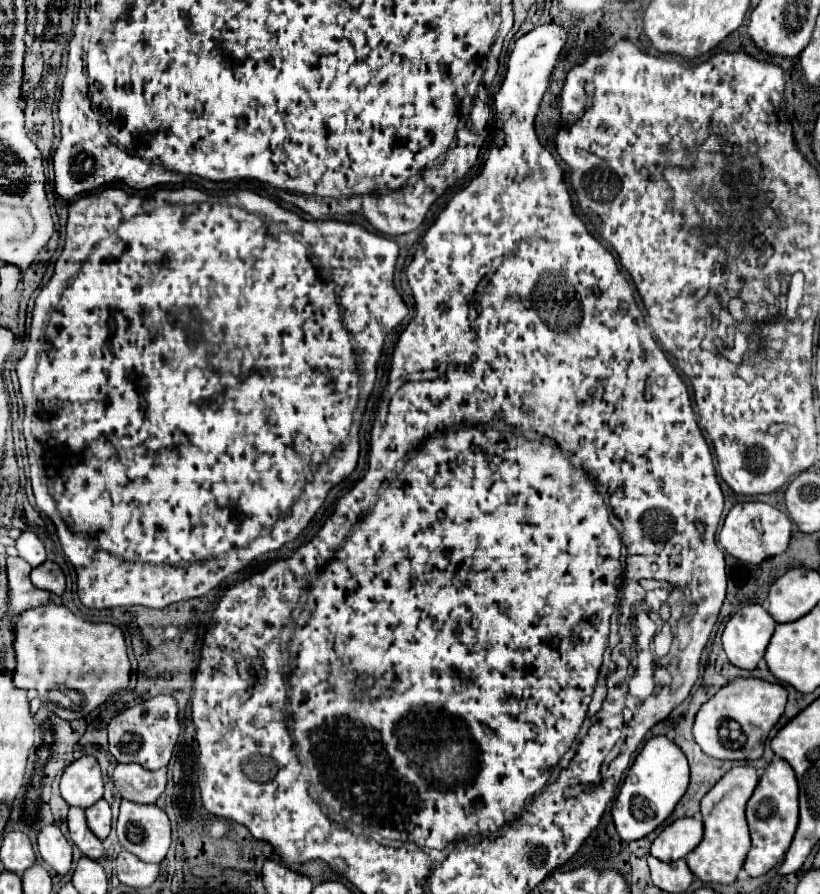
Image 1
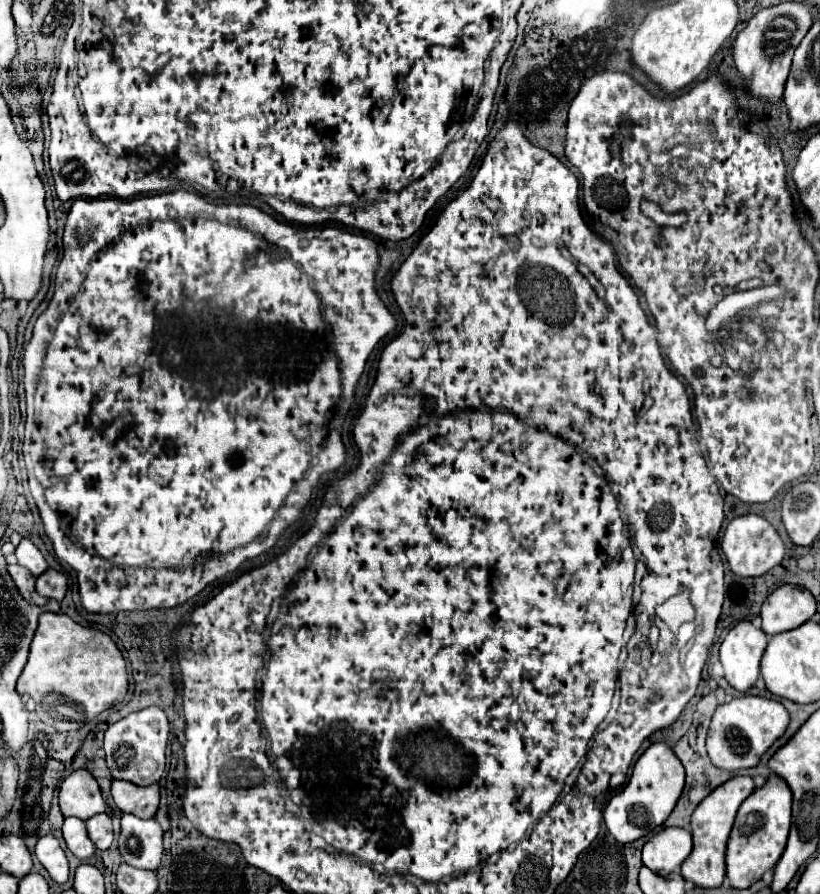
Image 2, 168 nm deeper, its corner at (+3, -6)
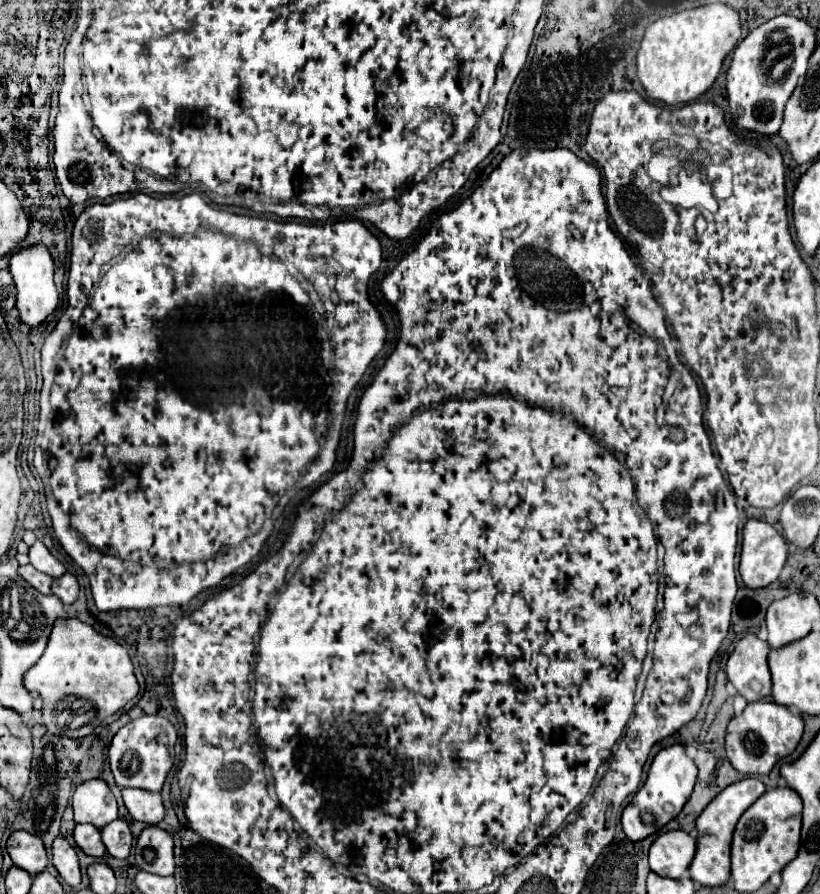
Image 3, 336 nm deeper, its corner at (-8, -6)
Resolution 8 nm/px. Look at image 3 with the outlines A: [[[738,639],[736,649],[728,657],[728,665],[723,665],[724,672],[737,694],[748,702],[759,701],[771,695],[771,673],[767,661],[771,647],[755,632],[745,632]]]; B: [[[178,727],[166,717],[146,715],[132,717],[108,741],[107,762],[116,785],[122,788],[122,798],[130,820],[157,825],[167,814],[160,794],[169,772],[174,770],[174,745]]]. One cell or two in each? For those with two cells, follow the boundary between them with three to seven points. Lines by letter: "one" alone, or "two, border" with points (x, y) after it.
A: one
B: two, border (122, 788), (129, 786), (159, 792)

